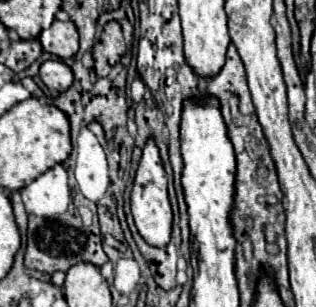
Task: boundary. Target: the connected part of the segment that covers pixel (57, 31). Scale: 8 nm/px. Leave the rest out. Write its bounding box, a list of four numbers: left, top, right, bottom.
[40,20,78,60]

